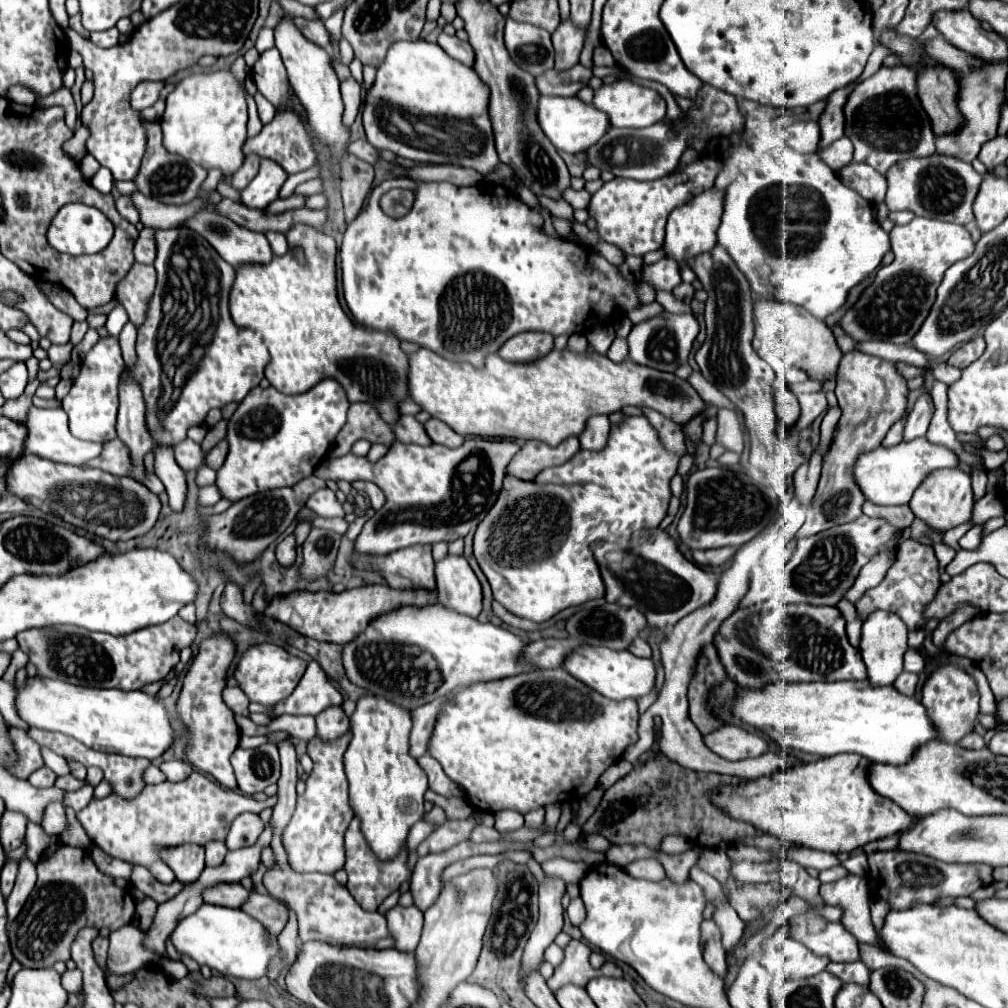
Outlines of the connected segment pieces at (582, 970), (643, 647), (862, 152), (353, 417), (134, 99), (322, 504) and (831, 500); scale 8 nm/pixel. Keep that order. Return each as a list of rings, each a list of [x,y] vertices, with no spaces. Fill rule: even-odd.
[[[572,939],[568,943],[568,947],[564,949],[564,961],[556,967],[554,975],[548,979],[548,987],[552,991],[556,991],[558,987],[566,985],[566,983],[574,983],[584,987],[590,979],[594,977],[622,977],[622,969],[614,963],[604,963],[600,969],[594,969],[590,965],[590,947],[584,941],[576,941]]]
[[[634,639],[634,643],[628,647],[628,651],[632,653],[632,655],[636,655],[636,657],[652,657],[652,649],[650,649],[650,645],[644,641],[644,639]]]
[[[882,67],[878,73],[874,73],[870,79],[858,83],[854,91],[848,95],[844,103],[844,115],[846,115],[846,137],[854,143],[854,161],[862,161],[872,165],[878,173],[886,175],[886,171],[904,159],[910,157],[926,157],[936,151],[936,137],[930,127],[930,119],[926,111],[920,105],[918,93],[916,93],[916,71],[908,67]]]
[[[368,403],[350,405],[348,421],[342,427],[340,435],[336,437],[334,449],[330,453],[332,455],[348,453],[354,441],[358,439],[368,439],[370,443],[386,443],[386,445],[394,441],[394,433],[388,427],[388,423],[384,423],[384,419],[380,419],[380,413],[376,413],[376,409],[370,407]]]
[[[150,81],[138,83],[130,95],[130,107],[138,109],[138,111],[150,107],[152,103],[158,101],[158,93],[162,87],[164,87],[164,83],[150,83]]]
[[[328,487],[326,489],[318,489],[316,493],[312,493],[308,497],[306,507],[312,509],[320,517],[344,517],[342,505],[338,503],[334,491],[330,491]]]
[[[850,351],[842,357],[840,377],[836,385],[836,397],[842,409],[842,417],[836,427],[834,443],[824,455],[820,483],[814,499],[806,507],[806,521],[796,535],[798,539],[812,537],[828,527],[854,521],[862,515],[862,503],[866,499],[852,479],[854,461],[860,453],[876,449],[888,429],[906,413],[906,393],[906,381],[896,373],[894,363],[860,351]]]

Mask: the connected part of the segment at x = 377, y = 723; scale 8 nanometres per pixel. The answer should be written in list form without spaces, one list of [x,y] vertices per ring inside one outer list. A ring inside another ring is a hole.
[[[362,695],[356,701],[354,713],[350,715],[352,741],[348,745],[348,751],[344,753],[344,767],[350,783],[350,803],[352,807],[356,807],[354,815],[362,819],[362,831],[366,835],[370,849],[380,859],[392,859],[402,849],[410,827],[424,815],[422,797],[428,789],[428,781],[426,781],[426,773],[418,767],[416,759],[412,759],[408,753],[410,729],[412,729],[410,711],[380,695]]]

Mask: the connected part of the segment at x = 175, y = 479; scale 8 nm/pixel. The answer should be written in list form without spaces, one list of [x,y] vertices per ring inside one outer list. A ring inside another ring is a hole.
[[[154,443],[152,447],[154,453],[154,473],[158,475],[158,479],[164,483],[166,493],[168,493],[168,501],[170,507],[180,513],[184,509],[186,503],[186,475],[184,471],[178,467],[178,463],[174,461],[174,453],[170,447],[160,447],[158,443]]]

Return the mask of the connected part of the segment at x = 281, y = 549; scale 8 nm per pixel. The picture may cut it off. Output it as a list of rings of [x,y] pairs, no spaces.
[[[290,533],[282,541],[278,541],[276,559],[282,565],[292,565],[296,561],[296,539],[294,539],[294,533]]]

